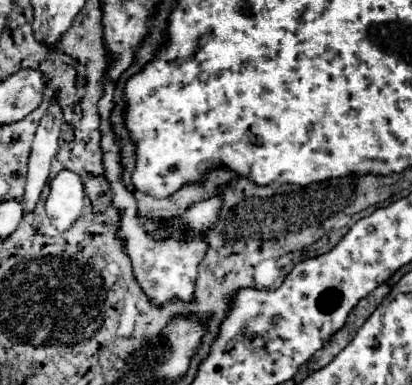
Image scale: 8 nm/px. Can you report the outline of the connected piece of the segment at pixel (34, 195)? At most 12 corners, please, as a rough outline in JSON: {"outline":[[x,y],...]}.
{"outline":[[50,105],[36,131],[22,195],[34,211],[58,149],[62,109]]}

